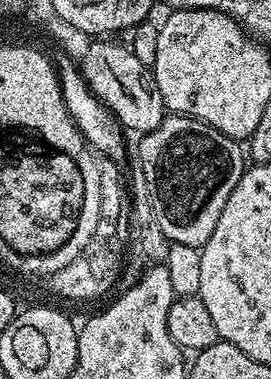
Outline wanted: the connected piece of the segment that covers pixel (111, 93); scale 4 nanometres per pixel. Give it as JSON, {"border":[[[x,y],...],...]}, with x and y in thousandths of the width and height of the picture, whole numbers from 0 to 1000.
{"border":[[[347,106],[332,124],[317,132],[317,145],[299,148],[295,172],[310,211],[332,227],[332,237],[432,306],[454,335],[469,346],[498,343],[498,356],[520,359],[554,343],[572,343],[594,327],[601,311],[616,309],[620,293],[613,277],[598,272],[598,256],[579,232],[557,232],[546,224],[546,206],[531,198],[531,177],[517,169],[517,158],[502,158],[491,132],[476,119],[450,121],[435,106]]]}

